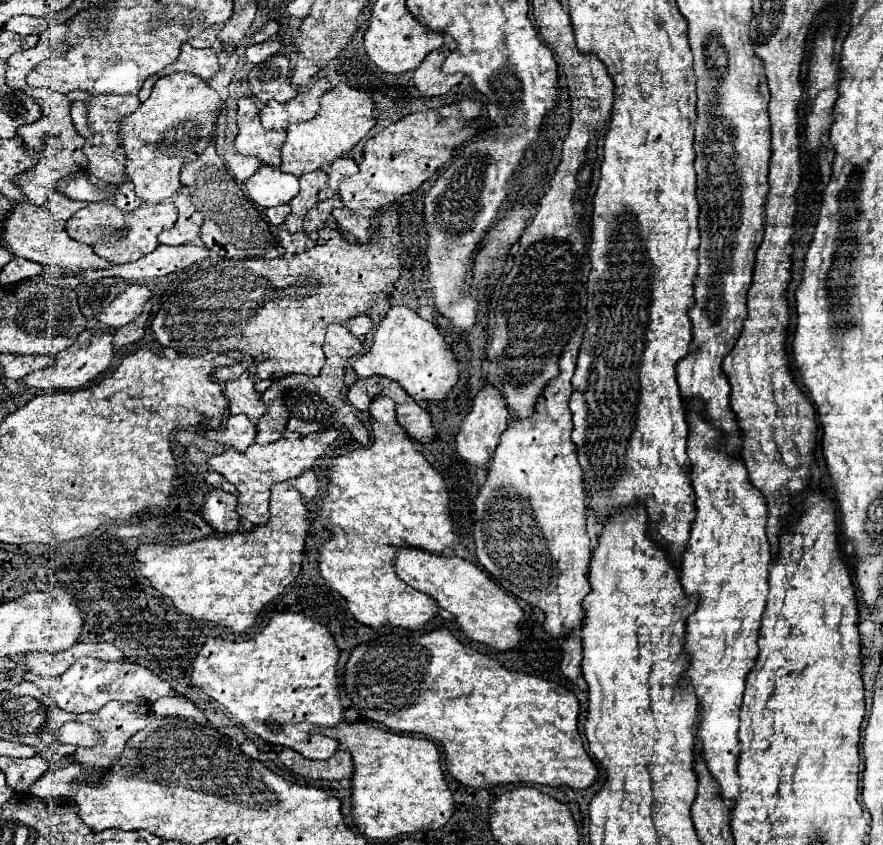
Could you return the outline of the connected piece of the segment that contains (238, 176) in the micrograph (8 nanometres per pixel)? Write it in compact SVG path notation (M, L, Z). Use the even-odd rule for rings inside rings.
M227 152L225 154L225 164L227 164L229 174L237 182L245 182L261 166L259 158L255 158L255 156L243 156L243 154L237 154L237 152Z

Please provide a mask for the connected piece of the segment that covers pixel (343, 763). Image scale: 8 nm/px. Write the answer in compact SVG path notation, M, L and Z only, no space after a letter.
M283 748L279 760L291 768L295 774L313 778L313 780L351 780L353 762L347 750L335 752L329 760L309 760L291 748Z

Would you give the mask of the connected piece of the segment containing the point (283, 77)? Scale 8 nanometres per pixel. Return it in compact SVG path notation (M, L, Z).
M277 54L261 64L255 64L255 68L249 72L249 86L253 96L259 102L289 102L299 94L299 90L289 82L291 78L291 64L289 58L283 54Z

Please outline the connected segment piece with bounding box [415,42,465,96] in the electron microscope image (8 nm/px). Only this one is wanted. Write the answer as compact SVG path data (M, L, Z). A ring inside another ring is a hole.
M447 42L439 50L433 50L415 70L415 86L419 92L427 96L441 96L447 94L453 86L457 86L465 78L465 74L443 74L441 70L451 48L453 44Z

